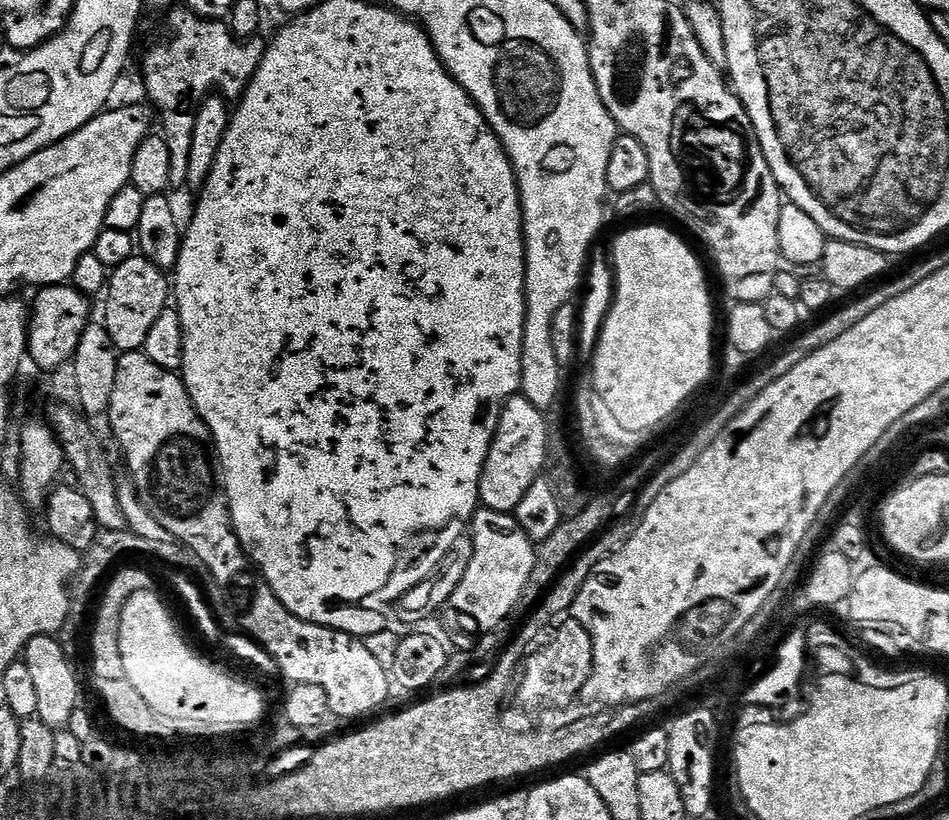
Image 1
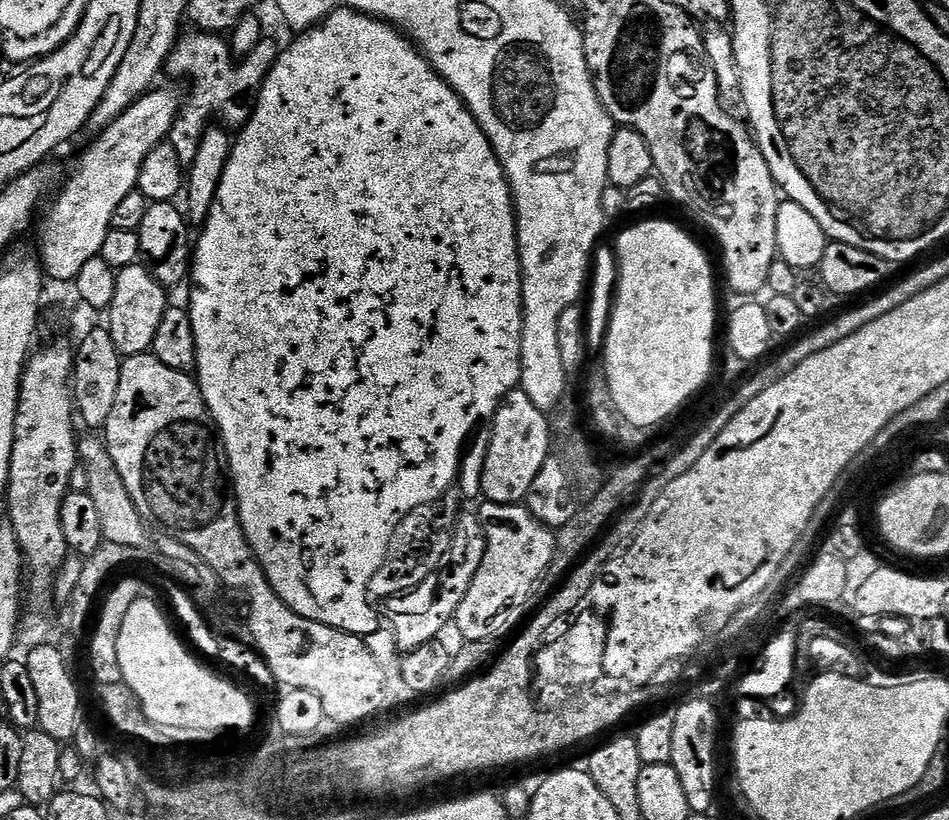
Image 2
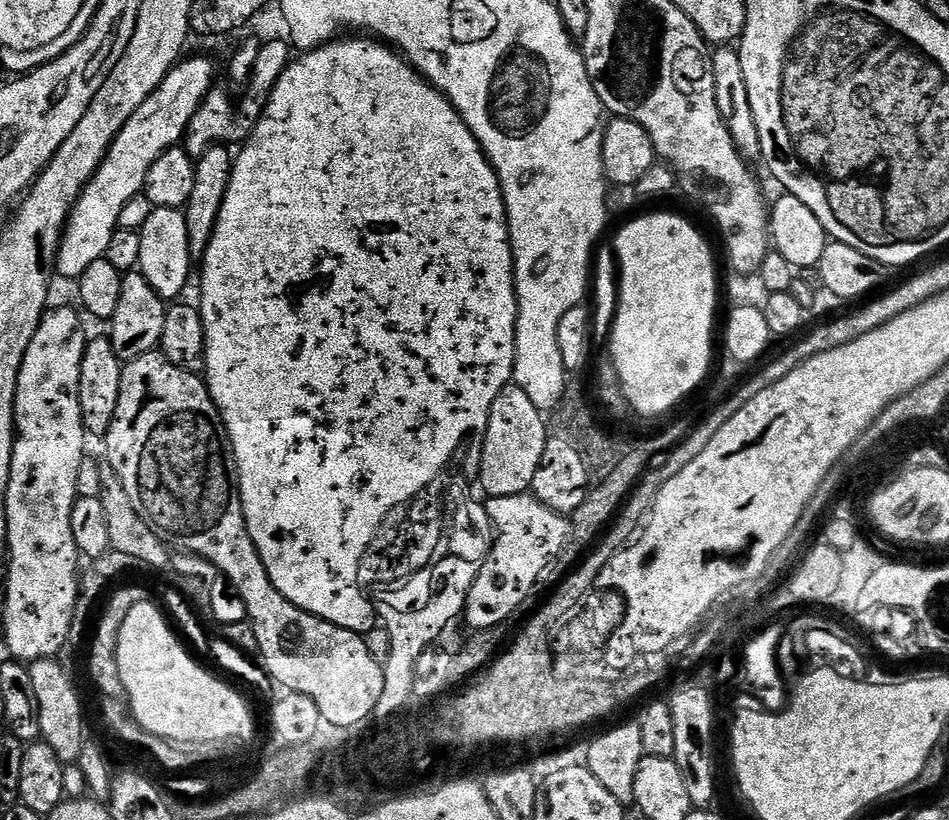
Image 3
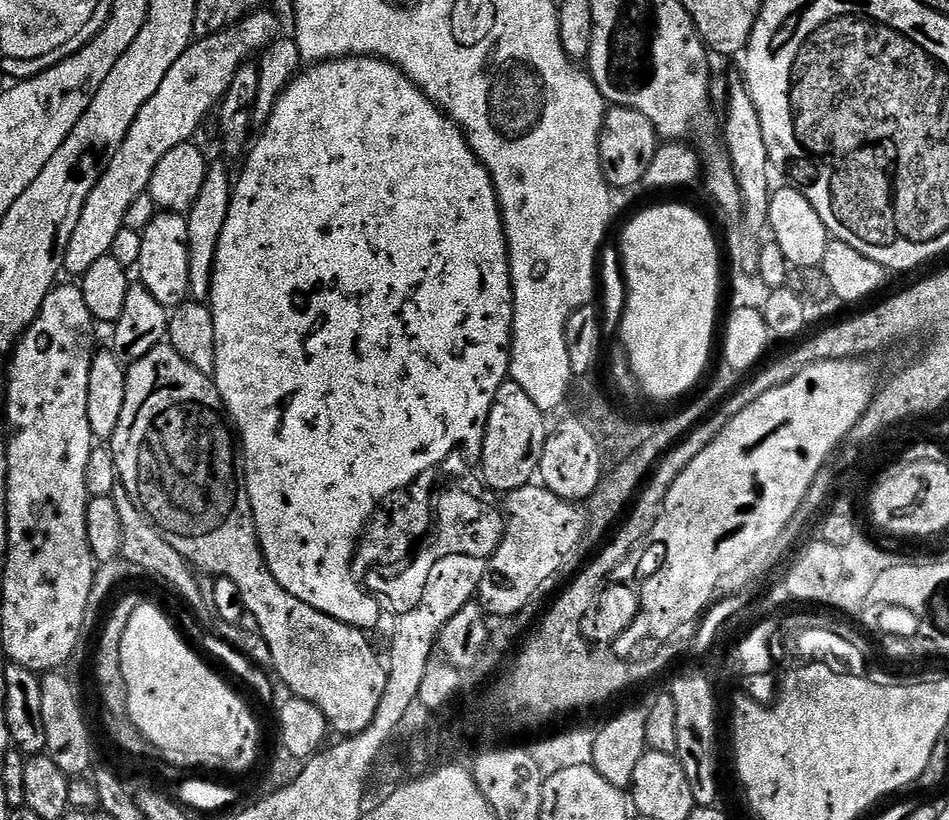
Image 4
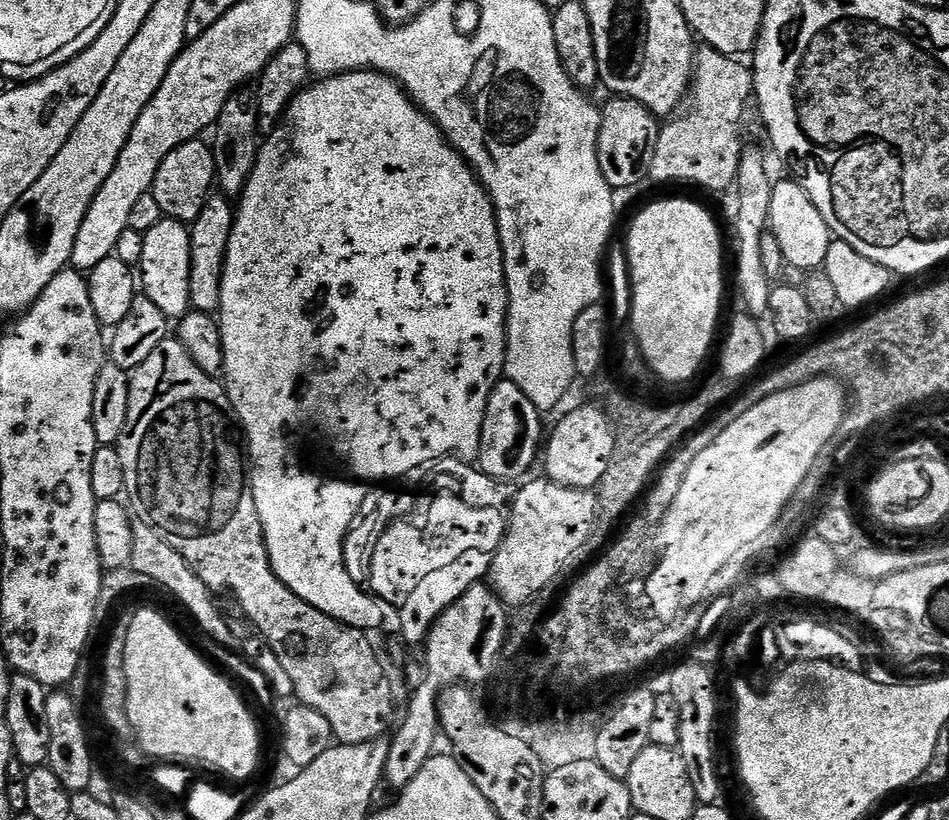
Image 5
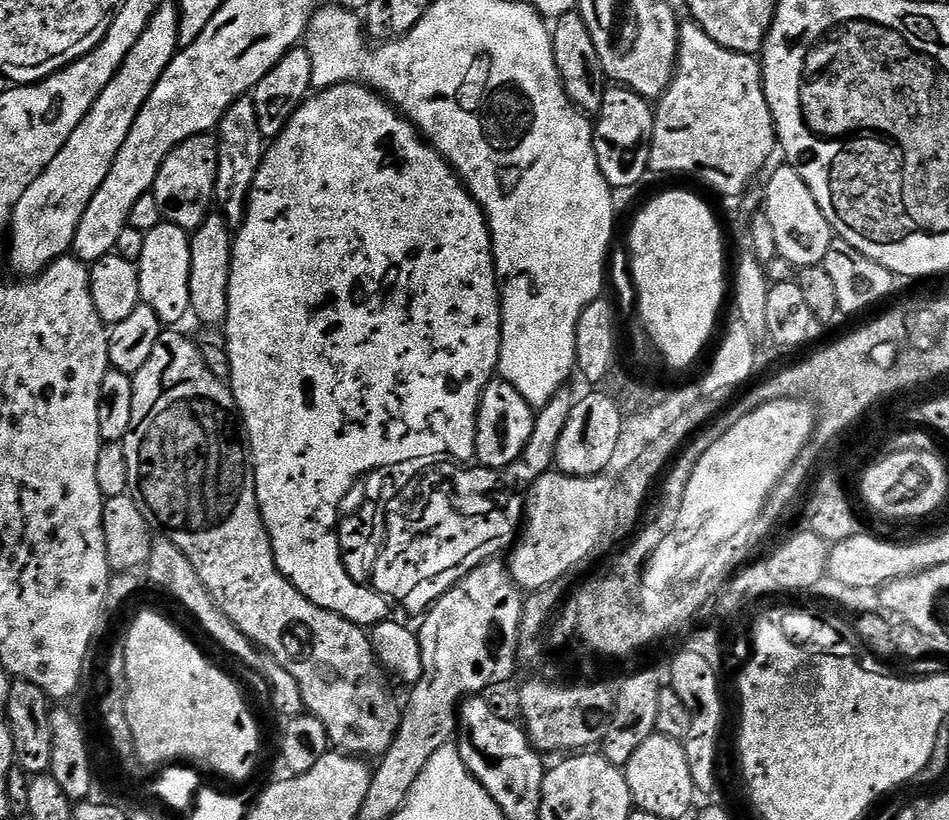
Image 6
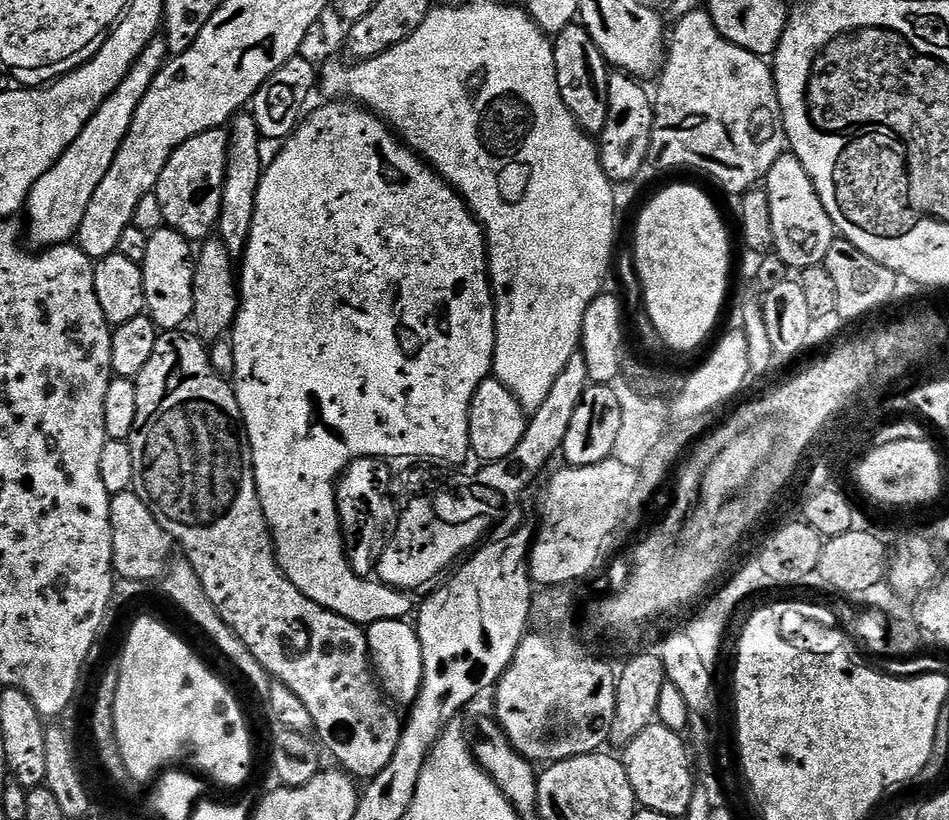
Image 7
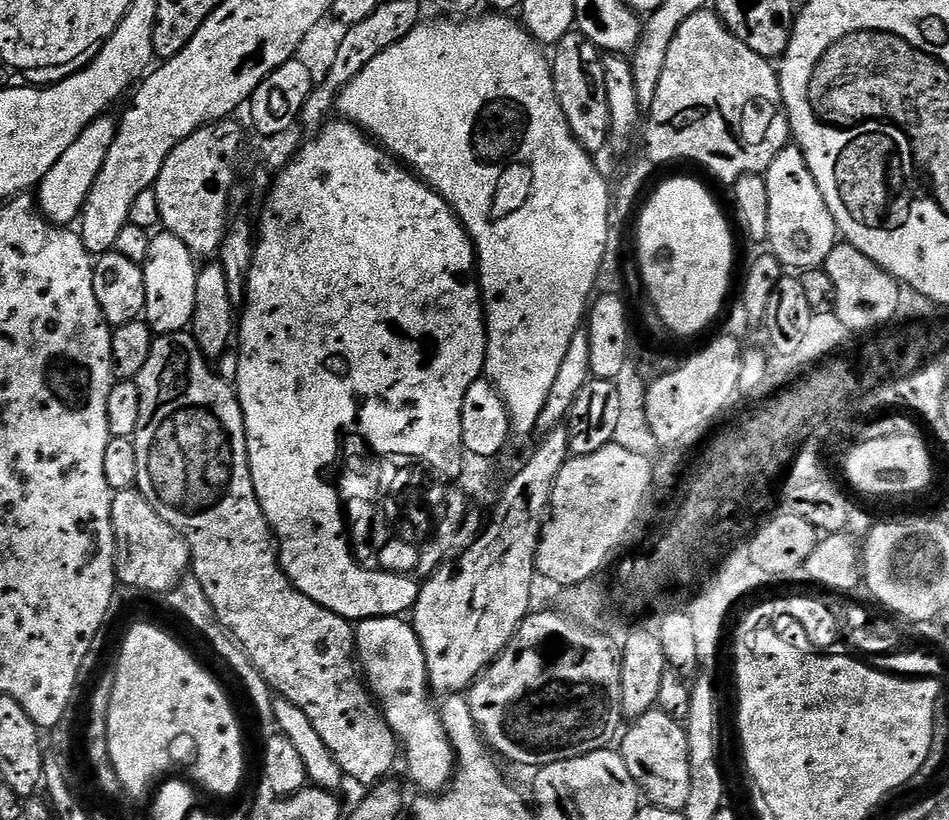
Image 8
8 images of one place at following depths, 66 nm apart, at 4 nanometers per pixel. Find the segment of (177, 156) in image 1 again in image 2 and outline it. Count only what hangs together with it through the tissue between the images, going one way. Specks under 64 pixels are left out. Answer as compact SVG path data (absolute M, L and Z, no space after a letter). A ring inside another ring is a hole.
M199 30L185 31L172 47L166 63L167 75L181 76L184 80L192 80L192 89L188 96L183 97L180 113L176 115L174 126L168 132L167 143L178 150L178 158L186 169L192 165L194 154L198 154L198 146L202 144L202 134L217 116L217 121L226 122L232 130L243 128L252 117L254 98L259 96L260 88L265 78L270 74L272 64L282 51L281 45L276 45L269 38L263 38L254 50L239 62L232 55L229 41L223 35L215 32ZM228 120L228 121L224 121Z

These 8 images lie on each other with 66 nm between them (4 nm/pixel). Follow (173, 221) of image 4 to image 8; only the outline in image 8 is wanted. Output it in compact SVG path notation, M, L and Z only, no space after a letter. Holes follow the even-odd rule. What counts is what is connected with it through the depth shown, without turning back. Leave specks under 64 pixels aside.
M161 231L159 235L152 236L148 261L142 265L147 304L144 316L153 333L183 332L191 325L196 310L198 260L186 246L186 242L182 242L177 236L171 236L166 231Z

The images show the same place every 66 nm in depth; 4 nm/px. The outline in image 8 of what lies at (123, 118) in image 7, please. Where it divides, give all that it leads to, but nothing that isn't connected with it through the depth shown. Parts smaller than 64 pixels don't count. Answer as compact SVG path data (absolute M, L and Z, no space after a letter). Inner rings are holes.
M108 114L102 115L88 126L74 142L74 146L70 146L70 150L66 150L66 154L48 171L46 178L40 181L38 207L53 224L71 225L83 213L86 198L90 194L98 174L102 174L106 154L110 154L110 146L114 146L118 124L115 119L111 120L110 117L111 115Z

